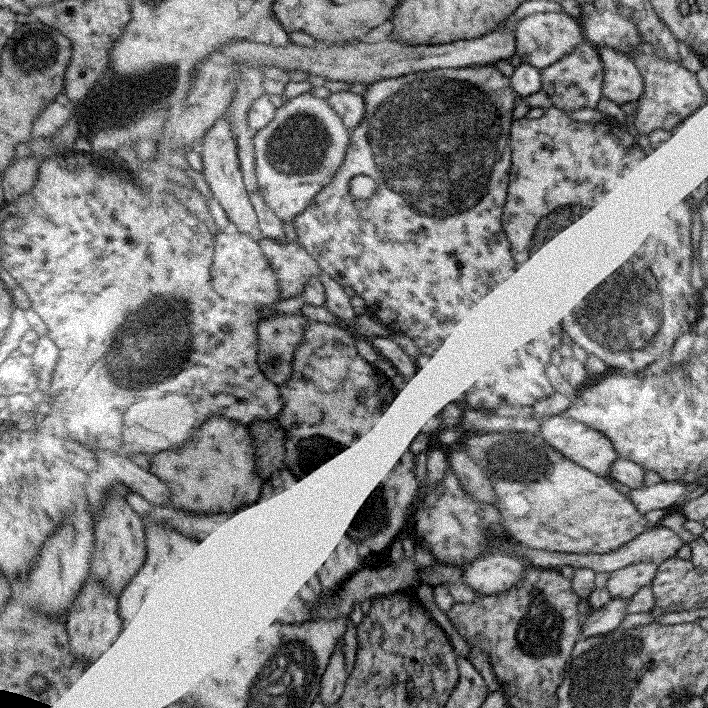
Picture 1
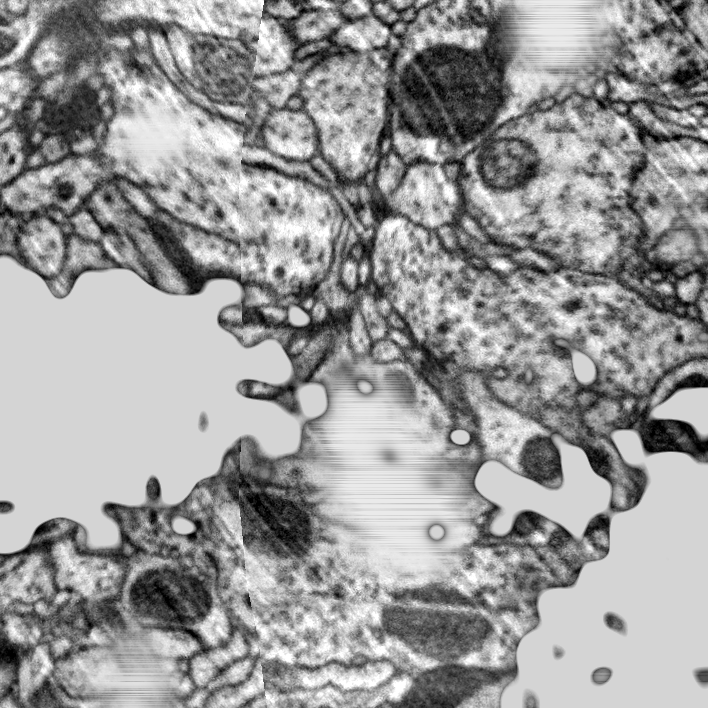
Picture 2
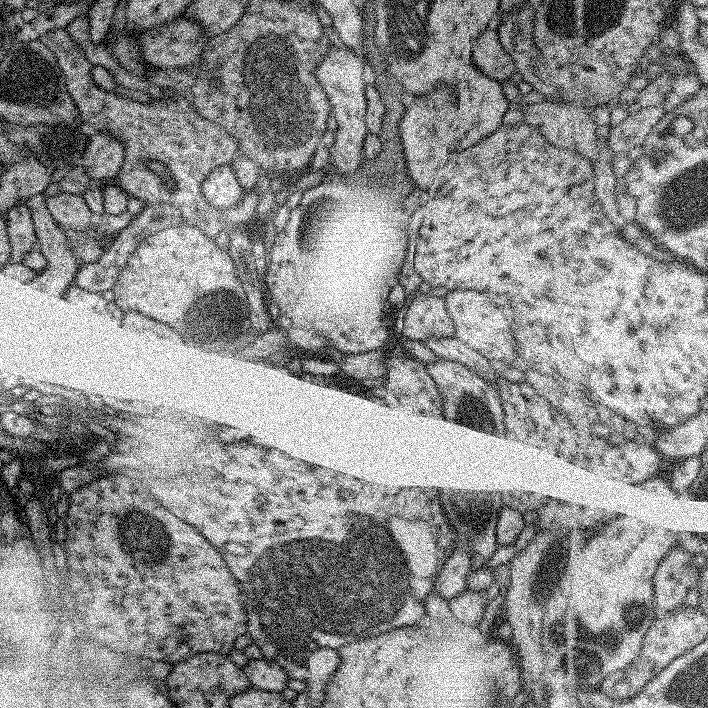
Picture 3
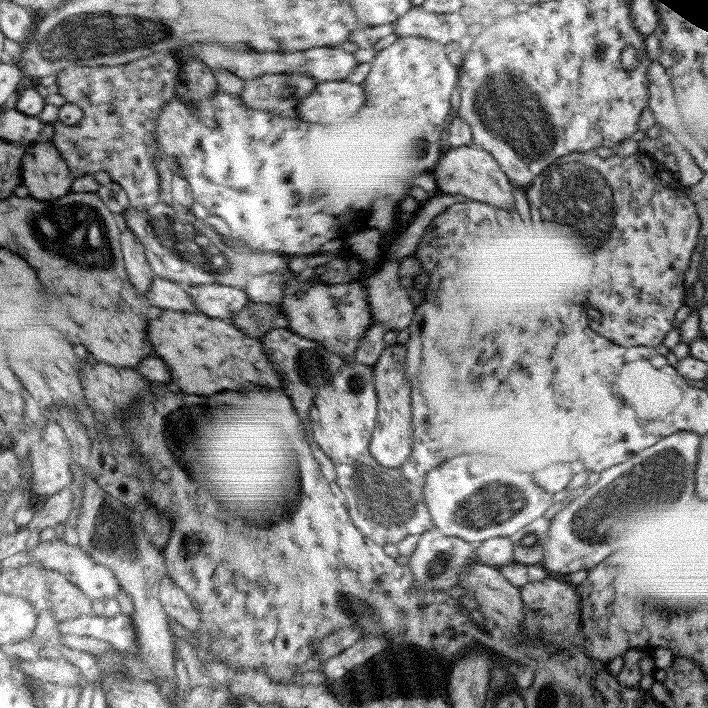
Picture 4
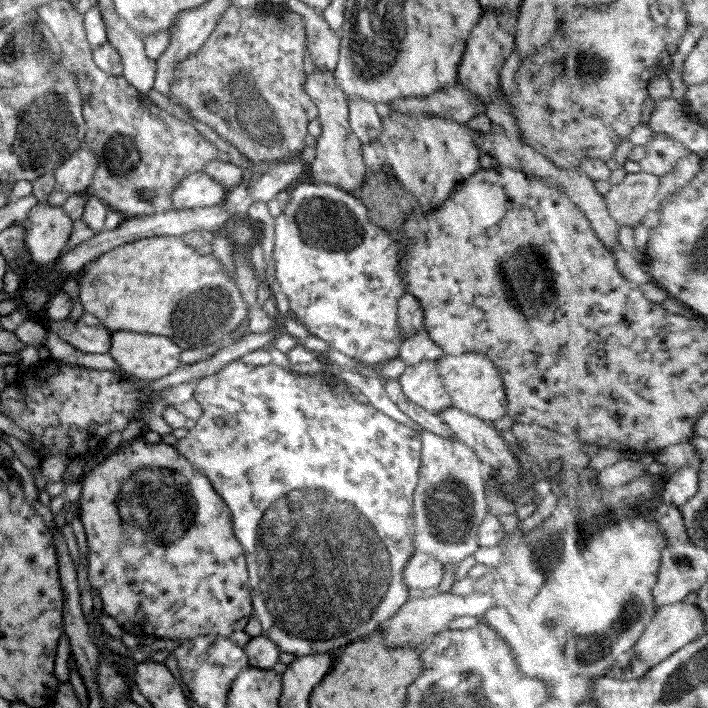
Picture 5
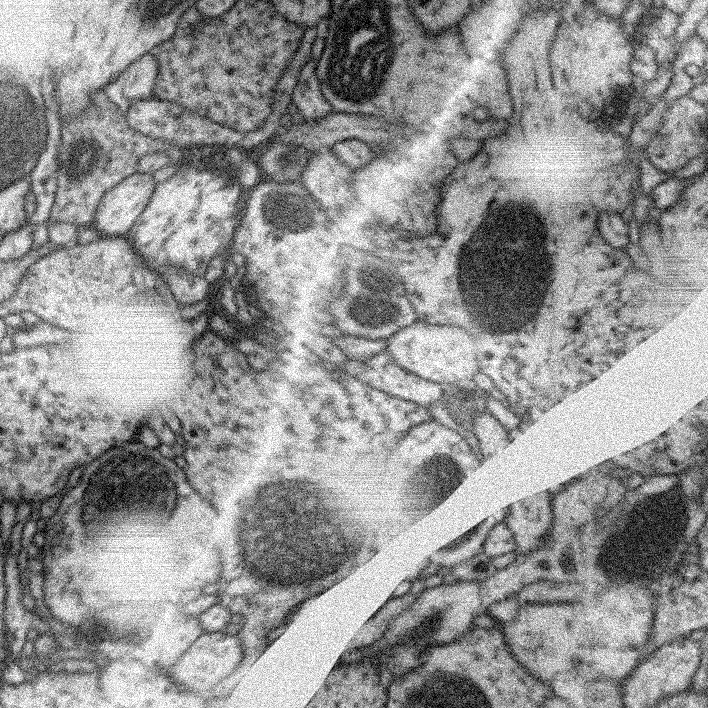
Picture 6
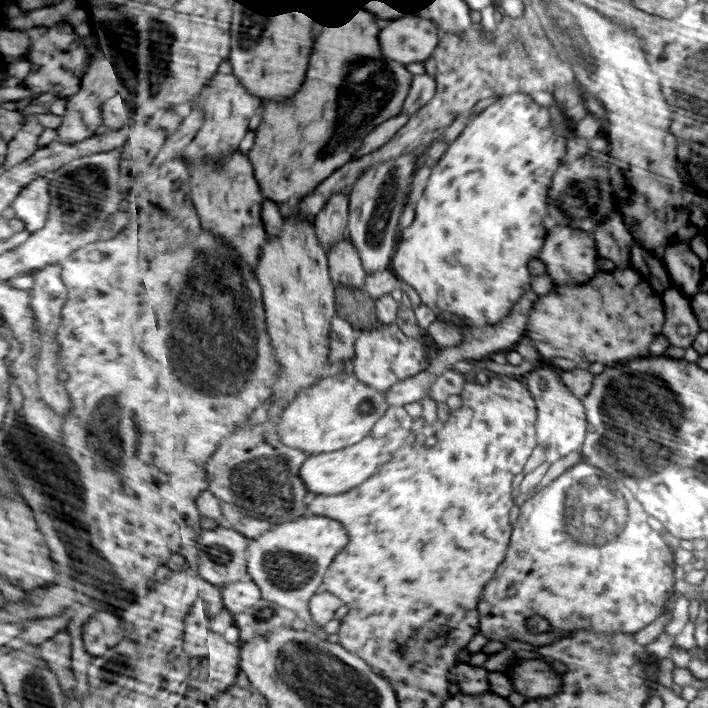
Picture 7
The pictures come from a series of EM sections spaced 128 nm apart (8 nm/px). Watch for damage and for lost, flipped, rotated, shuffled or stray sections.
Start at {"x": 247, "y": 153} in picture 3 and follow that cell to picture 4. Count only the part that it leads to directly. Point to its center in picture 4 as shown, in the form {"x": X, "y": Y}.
{"x": 117, "y": 137}

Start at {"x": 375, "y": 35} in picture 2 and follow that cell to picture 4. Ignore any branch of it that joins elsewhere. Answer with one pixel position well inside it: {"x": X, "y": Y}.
{"x": 448, "y": 28}

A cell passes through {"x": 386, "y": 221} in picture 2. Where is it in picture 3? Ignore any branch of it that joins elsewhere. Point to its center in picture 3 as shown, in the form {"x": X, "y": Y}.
{"x": 350, "y": 539}

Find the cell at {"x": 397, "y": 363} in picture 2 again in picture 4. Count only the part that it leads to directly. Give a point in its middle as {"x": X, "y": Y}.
{"x": 393, "y": 435}

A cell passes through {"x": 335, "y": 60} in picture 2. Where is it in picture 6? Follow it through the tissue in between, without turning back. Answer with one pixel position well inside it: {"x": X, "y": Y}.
{"x": 100, "y": 289}

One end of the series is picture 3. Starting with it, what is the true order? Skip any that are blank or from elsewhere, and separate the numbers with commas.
3, 5, 1, 6, 4, 7, 2

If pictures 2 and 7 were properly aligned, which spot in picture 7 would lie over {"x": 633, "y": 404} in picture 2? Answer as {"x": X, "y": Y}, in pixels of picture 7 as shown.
{"x": 350, "y": 637}

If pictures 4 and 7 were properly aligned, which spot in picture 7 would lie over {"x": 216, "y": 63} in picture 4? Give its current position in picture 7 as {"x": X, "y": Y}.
{"x": 578, "y": 129}

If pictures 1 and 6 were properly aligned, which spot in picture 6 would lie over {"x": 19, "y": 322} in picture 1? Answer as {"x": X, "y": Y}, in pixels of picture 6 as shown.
{"x": 644, "y": 245}

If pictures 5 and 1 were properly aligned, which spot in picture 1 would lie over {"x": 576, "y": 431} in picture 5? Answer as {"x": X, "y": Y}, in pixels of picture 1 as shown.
{"x": 150, "y": 199}

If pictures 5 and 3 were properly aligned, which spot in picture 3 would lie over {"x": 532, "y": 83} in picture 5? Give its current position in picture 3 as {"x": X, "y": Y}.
{"x": 548, "y": 33}

